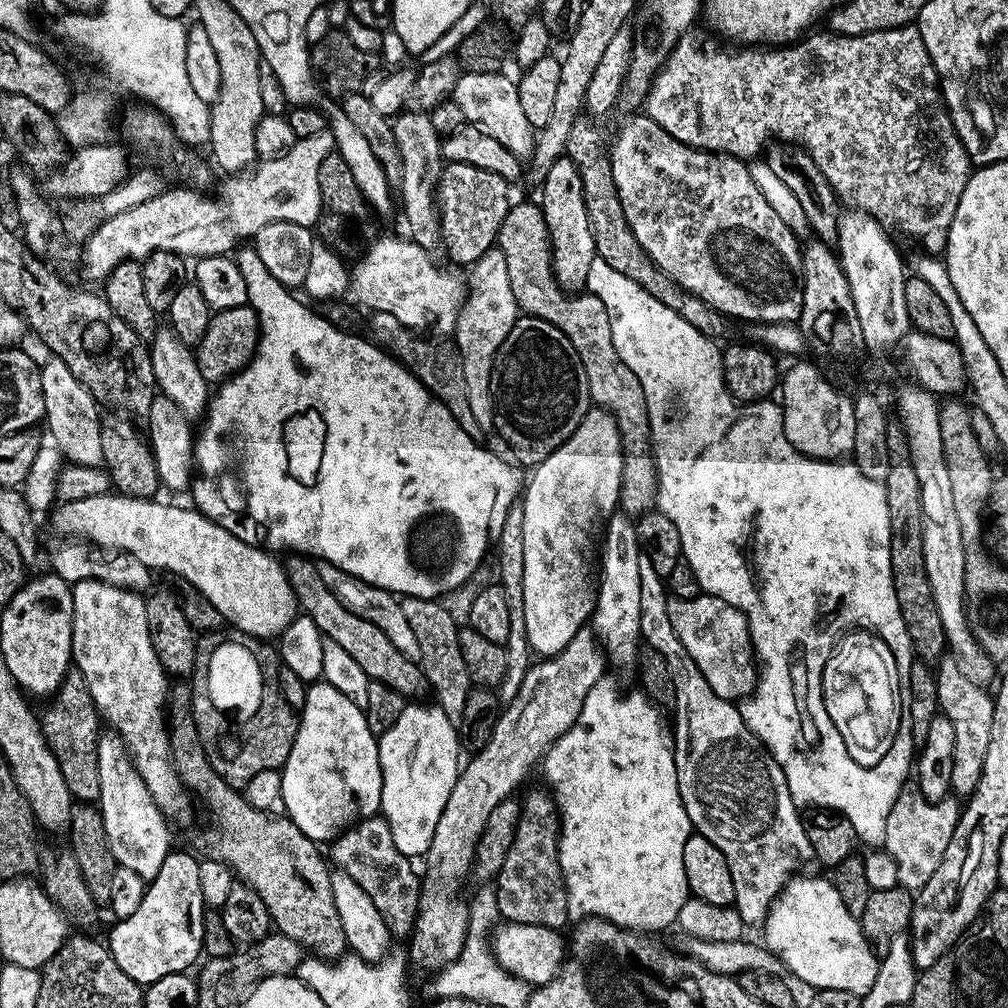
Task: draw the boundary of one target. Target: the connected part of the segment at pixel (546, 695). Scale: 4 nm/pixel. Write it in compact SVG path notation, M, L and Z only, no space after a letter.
M588 626L580 628L558 655L529 667L518 694L501 711L486 746L461 767L426 853L428 869L422 872L420 911L410 937L411 955L417 956L415 960L413 956L414 966L438 970L458 958L469 928L469 905L460 897L460 891L464 879L473 871L478 838L486 826L486 818L490 818L494 806L515 793L512 791L527 778L528 771L535 764L537 767L556 740L574 726L578 714L582 714L586 694L590 694L594 682L606 675L604 664L604 649L595 631Z

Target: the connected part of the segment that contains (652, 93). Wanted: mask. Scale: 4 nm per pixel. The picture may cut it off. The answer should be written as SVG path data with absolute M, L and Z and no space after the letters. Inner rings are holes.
M919 27L891 28L857 36L837 36L831 30L823 31L813 31L811 34L805 35L799 42L793 43L783 50L768 50L772 52L759 52L761 49L756 46L716 48L716 44L712 40L700 41L698 37L692 36L693 34L685 34L672 46L672 53L665 58L663 64L660 65L659 72L653 76L652 83L648 86L648 94L642 100L643 111L655 124L662 126L662 130L666 130L666 134L678 138L678 142L691 148L701 148L704 152L718 152L725 156L735 156L736 159L745 162L759 157L765 151L770 140L768 132L777 141L798 144L810 154L810 158L814 158L818 170L822 170L822 174L826 174L826 182L830 182L830 186L843 203L845 200L848 206L868 213L869 216L880 221L881 225L887 226L889 229L897 228L902 235L917 240L924 247L921 249L925 253L943 253L948 247L950 222L954 222L954 210L958 210L962 190L966 190L966 182L974 171L974 165L969 160L966 150L958 138L952 116L944 106L940 95L940 82L936 78L936 68L922 42Z

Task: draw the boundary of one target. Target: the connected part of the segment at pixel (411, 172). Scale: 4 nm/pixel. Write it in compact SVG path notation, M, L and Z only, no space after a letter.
M404 110L392 120L394 142L400 155L398 198L404 202L404 220L408 223L410 239L422 250L433 254L441 251L440 213L436 207L436 183L440 181L444 155L440 149L442 135L434 130L429 113Z

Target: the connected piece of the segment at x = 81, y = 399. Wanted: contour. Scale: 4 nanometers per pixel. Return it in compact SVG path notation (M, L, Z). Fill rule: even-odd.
M48 358L40 364L42 378L42 398L44 399L44 420L48 424L48 432L52 435L51 443L63 453L73 464L85 464L91 468L103 465L102 458L102 419L101 405L90 394L78 378L66 366L66 362L55 358Z

